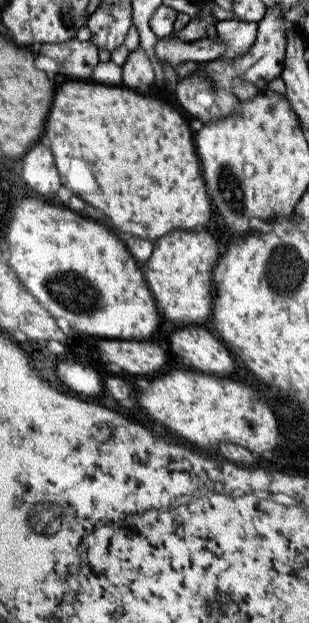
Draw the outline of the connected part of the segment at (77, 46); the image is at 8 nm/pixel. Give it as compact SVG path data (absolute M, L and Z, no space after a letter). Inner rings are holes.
M75 38L63 43L45 43L41 47L41 55L51 57L65 75L89 77L100 63L97 49L89 41Z

